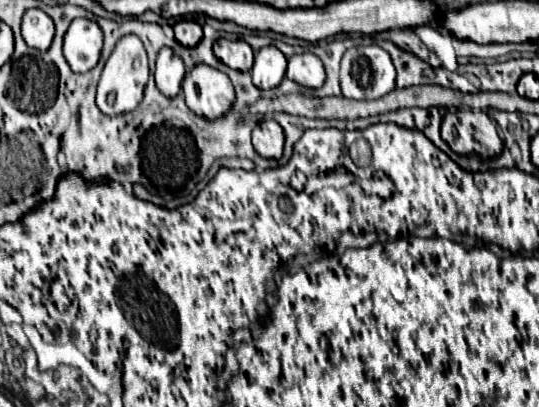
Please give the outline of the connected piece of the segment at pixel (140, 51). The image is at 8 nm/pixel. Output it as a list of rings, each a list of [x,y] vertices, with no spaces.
[[[133,34],[123,36],[117,42],[111,58],[107,60],[103,74],[101,74],[101,80],[99,80],[99,86],[97,86],[99,110],[107,116],[133,112],[139,106],[139,100],[143,100],[143,90],[145,90],[147,78],[149,78],[149,66],[147,66],[147,54],[145,54],[143,42]]]

